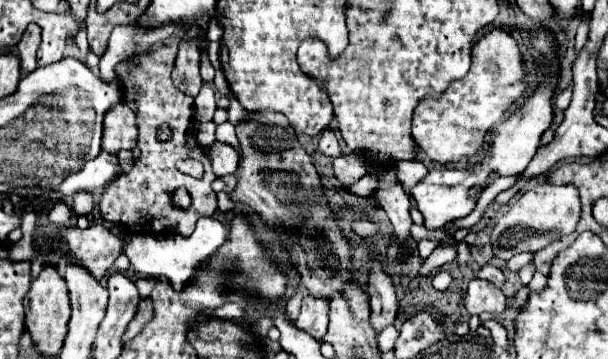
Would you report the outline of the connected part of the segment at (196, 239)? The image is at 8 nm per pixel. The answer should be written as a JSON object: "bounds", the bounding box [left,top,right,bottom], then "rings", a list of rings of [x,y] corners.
{"bounds":[125,218,227,290],"rings":[[[201,218],[197,220],[195,232],[189,238],[183,238],[179,234],[143,234],[133,232],[125,240],[125,254],[139,274],[145,276],[163,276],[169,278],[173,284],[177,284],[177,290],[181,290],[189,280],[195,276],[195,268],[205,262],[211,252],[215,252],[223,242],[227,240],[225,226],[215,218]]]}

